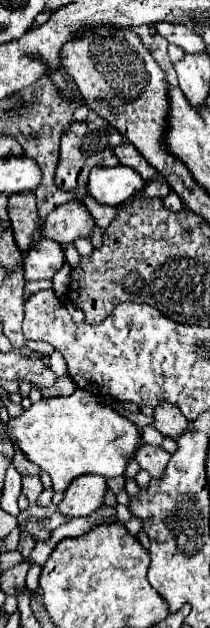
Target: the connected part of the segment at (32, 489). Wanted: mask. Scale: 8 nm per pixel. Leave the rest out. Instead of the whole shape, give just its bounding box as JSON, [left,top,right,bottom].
[23,476,43,504]

